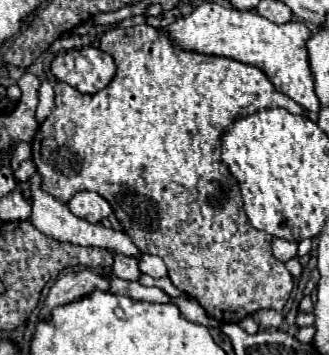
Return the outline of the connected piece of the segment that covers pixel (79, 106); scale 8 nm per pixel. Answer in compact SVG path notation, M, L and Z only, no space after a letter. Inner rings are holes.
M136 24L136 26L128 26L128 28L108 30L102 36L102 40L100 40L100 50L110 54L114 58L114 64L116 64L116 74L110 80L108 88L104 88L104 90L100 90L96 94L82 94L82 92L74 90L72 86L68 86L66 82L56 82L56 86L54 86L56 104L54 104L50 116L38 126L36 136L32 138L32 162L36 164L36 170L42 176L42 188L48 194L52 194L56 200L64 202L64 204L72 196L82 192L82 190L92 190L92 192L98 192L100 196L106 196L108 202L112 204L112 208L116 210L114 214L120 220L120 224L124 226L124 232L132 238L132 242L138 246L138 250L146 252L146 254L160 256L164 260L164 264L168 266L168 276L170 276L172 284L176 288L180 288L184 294L196 298L200 302L200 306L206 310L206 314L210 314L216 322L220 322L220 324L238 324L246 316L250 316L250 314L254 314L258 310L266 310L266 308L282 312L284 304L290 298L290 292L294 288L292 276L286 270L286 266L272 256L272 236L252 228L252 224L248 222L246 212L242 208L242 196L240 196L238 182L228 172L228 168L222 164L222 158L220 158L220 138L222 138L224 130L234 120L244 118L248 114L254 114L258 110L264 110L264 108L286 108L292 114L304 114L302 106L298 106L286 94L278 92L260 68L248 66L248 64L242 64L242 62L236 62L236 60L230 60L230 58L218 58L218 56L206 56L206 54L196 54L196 52L184 52L180 48L174 48L172 42L164 36L162 30L152 28L148 24ZM104 184L122 186L124 190L128 190L128 194L126 192L120 192L120 194L100 192L100 188Z

